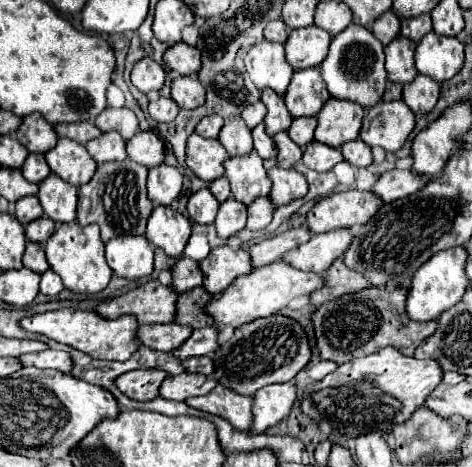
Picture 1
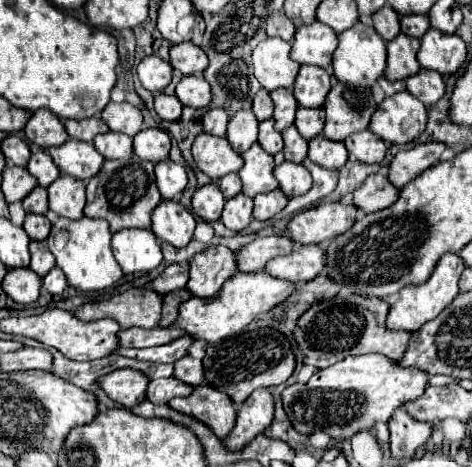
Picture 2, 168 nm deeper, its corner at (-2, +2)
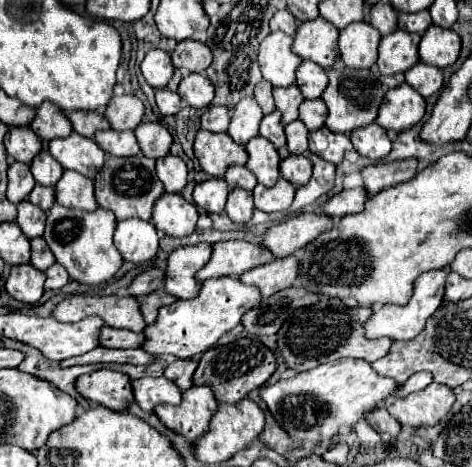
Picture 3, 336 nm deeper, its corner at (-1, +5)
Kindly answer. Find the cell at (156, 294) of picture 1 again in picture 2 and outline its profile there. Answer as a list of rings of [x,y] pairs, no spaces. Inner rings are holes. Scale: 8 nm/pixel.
[[[129,288],[109,300],[79,306],[75,316],[81,320],[113,318],[121,328],[155,328],[161,320],[161,296],[153,294],[151,288]]]

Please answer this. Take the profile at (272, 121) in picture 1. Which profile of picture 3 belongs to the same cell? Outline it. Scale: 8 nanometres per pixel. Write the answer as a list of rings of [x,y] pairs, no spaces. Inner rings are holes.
[[[290,85],[290,87],[276,87],[274,101],[276,109],[282,113],[282,123],[288,125],[298,119],[298,107],[304,101],[304,97],[296,85]]]

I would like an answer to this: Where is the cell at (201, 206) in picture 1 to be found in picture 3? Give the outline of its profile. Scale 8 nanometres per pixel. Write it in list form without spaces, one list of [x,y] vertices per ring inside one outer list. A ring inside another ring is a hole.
[[[208,179],[194,187],[194,205],[206,213],[222,213],[228,197],[228,185],[224,179]]]

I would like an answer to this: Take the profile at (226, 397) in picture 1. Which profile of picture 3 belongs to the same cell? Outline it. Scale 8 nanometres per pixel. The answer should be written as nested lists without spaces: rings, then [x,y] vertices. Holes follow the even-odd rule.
[[[190,387],[182,393],[180,405],[160,405],[154,407],[154,413],[164,427],[184,435],[190,441],[196,441],[208,431],[208,423],[216,407],[218,403],[210,387]]]

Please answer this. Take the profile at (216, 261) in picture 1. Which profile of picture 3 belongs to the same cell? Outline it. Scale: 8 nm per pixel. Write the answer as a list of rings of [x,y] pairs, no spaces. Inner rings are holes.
[[[198,243],[188,247],[178,247],[168,257],[166,277],[164,277],[164,291],[174,295],[176,299],[192,299],[200,283],[196,281],[196,271],[202,269],[212,255],[212,245]]]

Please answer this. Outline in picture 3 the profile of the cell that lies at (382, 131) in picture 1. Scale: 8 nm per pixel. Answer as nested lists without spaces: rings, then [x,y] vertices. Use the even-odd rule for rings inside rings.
[[[402,83],[384,95],[376,123],[388,131],[404,131],[416,125],[424,117],[424,111],[424,97],[416,93],[408,83]]]

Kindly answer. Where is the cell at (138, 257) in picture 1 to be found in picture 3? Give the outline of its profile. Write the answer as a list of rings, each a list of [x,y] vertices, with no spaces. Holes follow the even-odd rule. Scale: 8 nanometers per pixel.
[[[142,219],[120,221],[116,225],[114,243],[116,249],[122,253],[124,261],[146,263],[158,251],[156,227],[150,221],[142,221]]]

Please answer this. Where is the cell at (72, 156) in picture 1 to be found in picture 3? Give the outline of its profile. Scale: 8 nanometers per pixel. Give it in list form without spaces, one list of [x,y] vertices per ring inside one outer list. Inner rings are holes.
[[[72,133],[64,139],[52,139],[50,153],[64,169],[78,171],[86,177],[94,177],[106,161],[106,153],[92,139],[80,133]]]

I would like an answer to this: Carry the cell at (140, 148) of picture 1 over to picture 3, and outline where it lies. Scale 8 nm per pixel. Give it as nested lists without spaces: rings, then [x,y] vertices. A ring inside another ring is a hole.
[[[140,123],[136,127],[136,139],[142,147],[142,153],[152,159],[160,159],[168,155],[170,145],[172,145],[172,135],[168,129],[160,123]]]

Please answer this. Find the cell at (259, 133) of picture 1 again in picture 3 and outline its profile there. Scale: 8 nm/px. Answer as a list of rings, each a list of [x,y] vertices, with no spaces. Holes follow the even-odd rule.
[[[272,111],[272,113],[264,115],[264,119],[262,119],[262,123],[260,123],[260,135],[266,137],[274,147],[286,145],[284,125],[282,125],[280,119],[282,119],[280,111]]]

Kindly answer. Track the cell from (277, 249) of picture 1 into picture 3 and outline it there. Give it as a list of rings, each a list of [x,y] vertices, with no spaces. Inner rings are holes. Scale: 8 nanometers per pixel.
[[[220,241],[212,245],[210,261],[196,273],[198,281],[212,277],[238,277],[244,271],[272,261],[274,255],[260,245],[246,241]]]

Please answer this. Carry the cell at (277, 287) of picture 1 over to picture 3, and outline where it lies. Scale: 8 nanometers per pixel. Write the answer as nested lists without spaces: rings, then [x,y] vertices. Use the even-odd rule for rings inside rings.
[[[220,277],[220,279],[206,279],[200,287],[200,293],[194,299],[178,299],[172,305],[166,305],[158,311],[156,323],[144,329],[144,351],[150,351],[152,357],[160,359],[172,355],[176,359],[190,359],[198,353],[208,351],[216,345],[216,341],[236,327],[242,315],[260,303],[260,293],[252,285],[240,283],[236,277]]]

